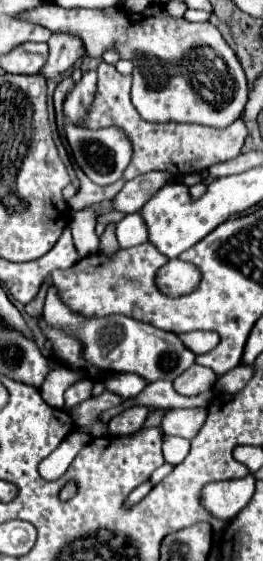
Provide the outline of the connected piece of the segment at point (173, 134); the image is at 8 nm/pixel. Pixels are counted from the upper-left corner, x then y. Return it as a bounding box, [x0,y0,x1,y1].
[85,62,247,180]

